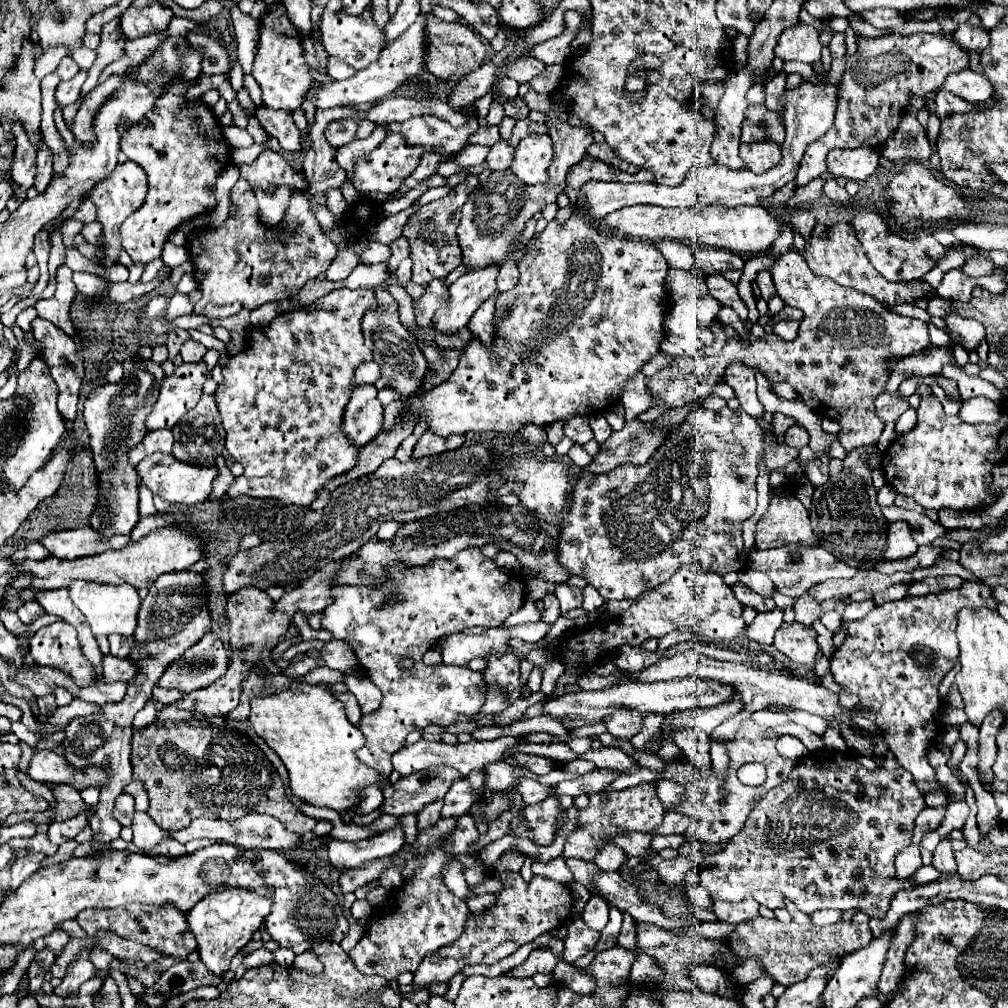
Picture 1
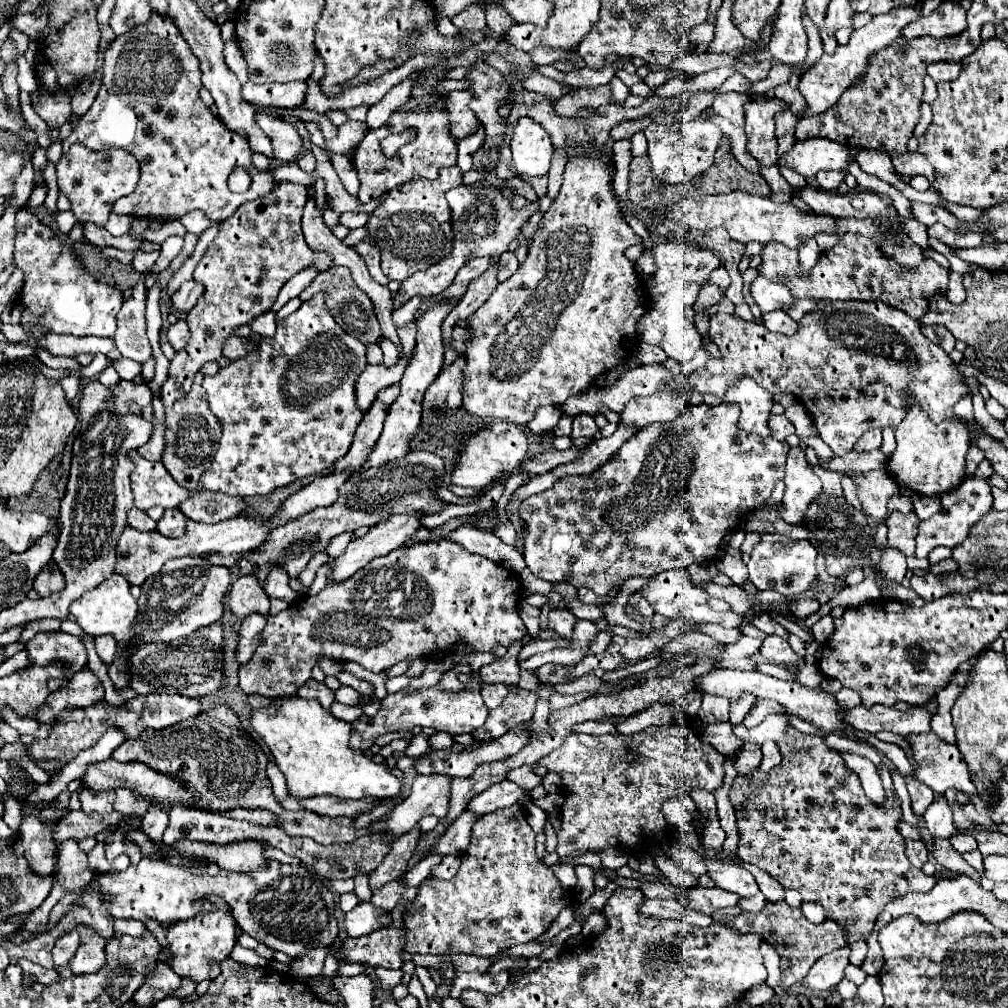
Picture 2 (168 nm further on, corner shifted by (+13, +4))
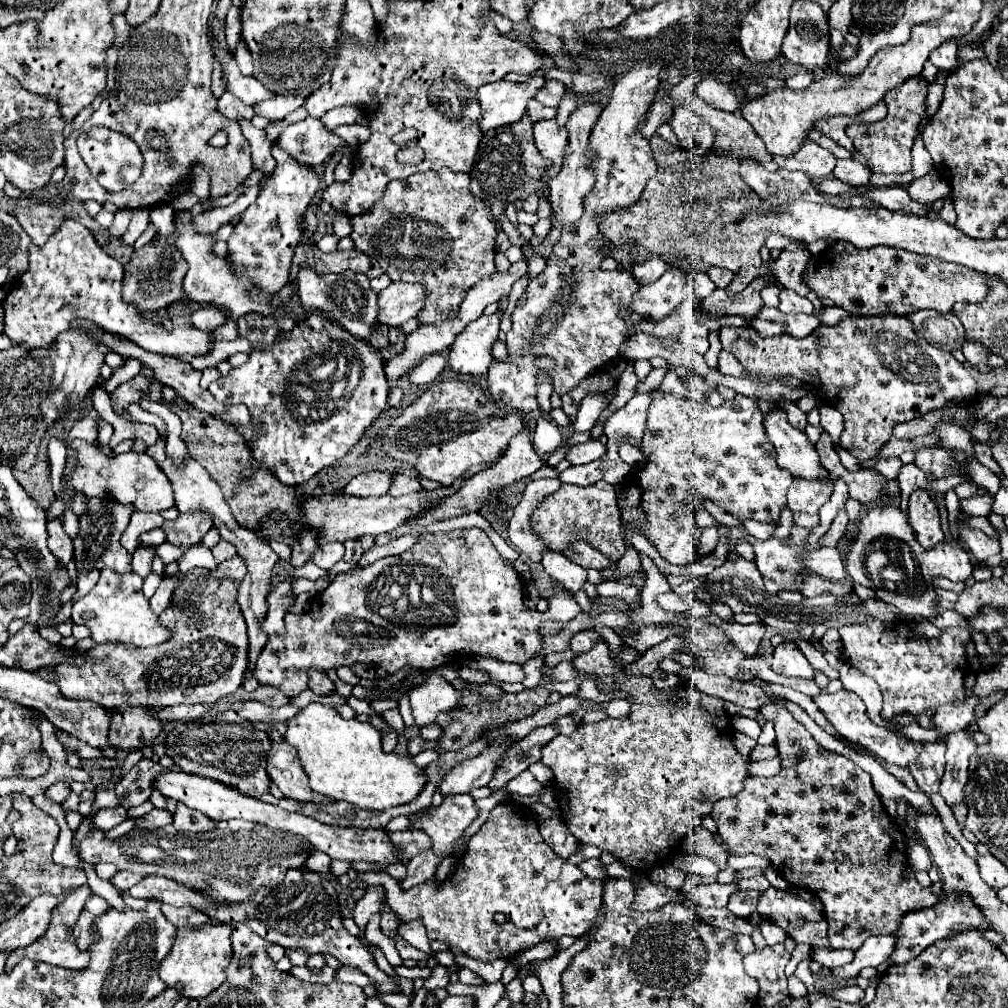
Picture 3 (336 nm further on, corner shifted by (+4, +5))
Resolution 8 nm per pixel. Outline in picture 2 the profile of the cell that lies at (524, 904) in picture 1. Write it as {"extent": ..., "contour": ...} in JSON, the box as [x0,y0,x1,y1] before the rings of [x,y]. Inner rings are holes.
{"extent":[406,802,568,958],"contour":[[[516,802],[508,808],[500,808],[482,816],[472,828],[472,842],[466,854],[462,856],[462,864],[458,874],[452,880],[424,880],[420,884],[420,892],[414,898],[416,914],[406,918],[406,952],[410,954],[474,954],[492,958],[498,952],[508,950],[514,944],[522,944],[528,940],[536,940],[544,934],[550,924],[556,920],[560,910],[568,904],[564,898],[564,888],[558,884],[552,870],[538,862],[536,852],[536,834],[526,822],[524,808]]]}

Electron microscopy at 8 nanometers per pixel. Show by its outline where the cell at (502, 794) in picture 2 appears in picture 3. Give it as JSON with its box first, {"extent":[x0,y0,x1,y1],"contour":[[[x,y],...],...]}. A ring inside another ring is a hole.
{"extent":[407,795,477,857],"contour":[[[455,795],[455,799],[443,799],[439,807],[431,807],[425,813],[407,815],[413,829],[421,829],[433,839],[433,849],[441,857],[453,853],[453,843],[475,817],[477,807],[471,795]]]}

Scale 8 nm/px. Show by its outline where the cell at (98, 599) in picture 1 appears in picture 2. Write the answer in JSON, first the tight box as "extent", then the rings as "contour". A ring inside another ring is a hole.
{"extent":[70,574,138,644],"contour":[[[120,574],[110,576],[110,580],[104,580],[98,588],[94,588],[94,592],[86,592],[86,596],[80,596],[78,600],[74,600],[74,604],[70,604],[70,614],[76,618],[86,634],[112,634],[118,644],[124,644],[126,640],[130,640],[130,636],[134,636],[132,624],[136,620],[136,610],[138,606],[134,596],[130,594],[130,584]]]}

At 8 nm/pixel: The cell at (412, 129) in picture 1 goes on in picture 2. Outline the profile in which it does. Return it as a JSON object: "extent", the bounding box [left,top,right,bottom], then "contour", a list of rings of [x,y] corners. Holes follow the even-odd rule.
{"extent":[434,92,478,140],"contour":[[[450,92],[434,108],[442,108],[450,114],[450,134],[462,140],[478,130],[478,118],[470,110],[470,92]]]}

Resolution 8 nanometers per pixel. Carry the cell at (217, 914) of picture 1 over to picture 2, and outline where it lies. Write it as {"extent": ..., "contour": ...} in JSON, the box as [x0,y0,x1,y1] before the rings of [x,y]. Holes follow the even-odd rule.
{"extent":[168,896,236,982],"contour":[[[208,896],[206,900],[210,900],[210,904],[214,904],[212,912],[206,914],[198,914],[186,922],[174,922],[168,926],[168,942],[170,942],[170,950],[174,954],[172,958],[172,968],[178,976],[192,976],[196,982],[202,980],[214,980],[220,974],[220,962],[228,958],[228,954],[232,952],[234,944],[236,944],[236,920],[230,914],[230,906],[224,900],[218,900],[216,896]]]}

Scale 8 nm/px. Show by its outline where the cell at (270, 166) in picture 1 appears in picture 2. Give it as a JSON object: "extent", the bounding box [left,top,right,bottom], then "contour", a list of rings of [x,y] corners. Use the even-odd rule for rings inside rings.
{"extent":[68,14,278,222],"contour":[[[152,14],[148,26],[144,28],[150,34],[118,36],[114,40],[114,50],[106,52],[100,78],[102,88],[98,90],[90,110],[78,118],[68,144],[80,142],[92,150],[126,148],[140,162],[140,182],[134,194],[120,198],[114,204],[114,214],[172,222],[192,210],[202,210],[212,222],[222,222],[230,218],[242,202],[268,196],[278,186],[278,180],[272,176],[272,170],[258,170],[252,164],[252,150],[248,142],[240,134],[224,128],[218,116],[200,100],[198,90],[202,88],[202,82],[198,58],[190,52],[190,46],[186,46],[186,40],[180,36],[178,28],[174,28],[170,18]],[[234,166],[244,166],[252,176],[252,186],[244,194],[234,194],[226,186],[226,178]]]}

